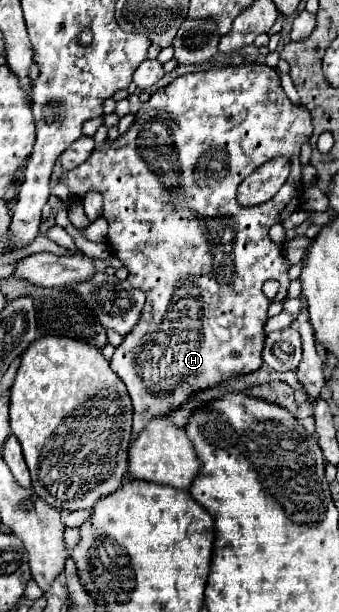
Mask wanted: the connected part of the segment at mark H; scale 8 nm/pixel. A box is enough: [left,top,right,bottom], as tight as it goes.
[58,64,310,434]

